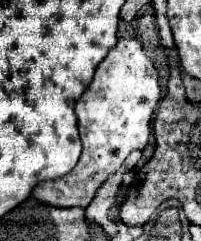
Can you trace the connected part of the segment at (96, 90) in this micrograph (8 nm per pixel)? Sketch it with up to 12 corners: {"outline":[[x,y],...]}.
{"outline":[[120,38],[76,104],[82,156],[34,198],[86,208],[158,108],[158,70]]}

